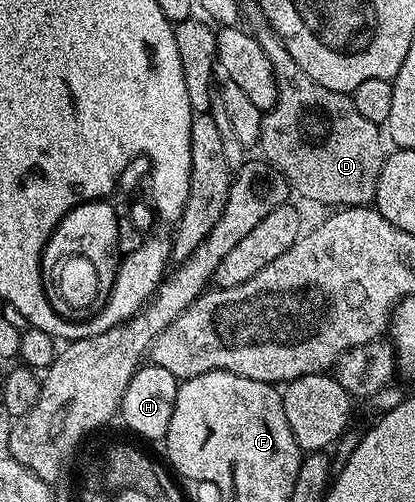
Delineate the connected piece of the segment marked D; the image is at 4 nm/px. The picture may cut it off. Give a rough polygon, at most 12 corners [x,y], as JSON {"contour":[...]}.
{"contour":[[265,21],[278,100],[265,162],[330,209],[373,204],[388,151],[347,92],[316,85]]}

